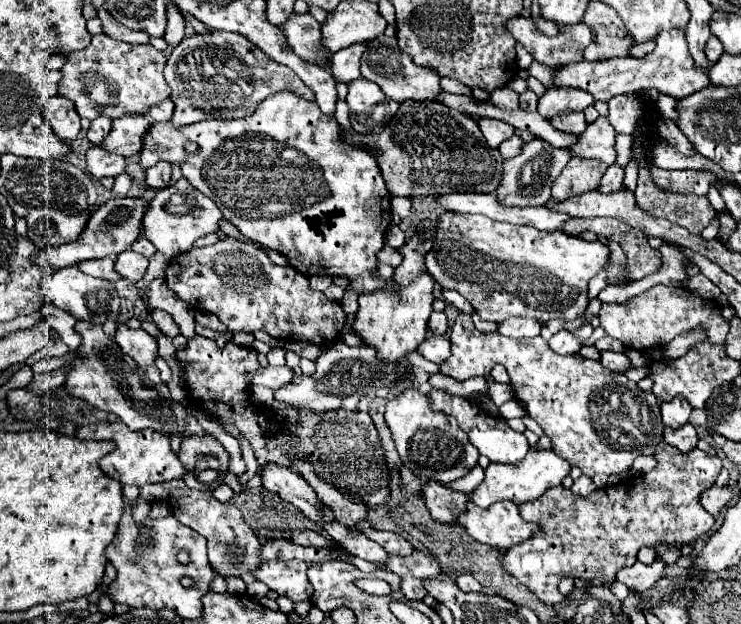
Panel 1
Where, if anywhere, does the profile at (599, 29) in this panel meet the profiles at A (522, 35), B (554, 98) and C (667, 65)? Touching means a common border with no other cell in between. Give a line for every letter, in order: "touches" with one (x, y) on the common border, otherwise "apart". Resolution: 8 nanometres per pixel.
A: touches (592, 39)
B: apart
C: touches (606, 58)

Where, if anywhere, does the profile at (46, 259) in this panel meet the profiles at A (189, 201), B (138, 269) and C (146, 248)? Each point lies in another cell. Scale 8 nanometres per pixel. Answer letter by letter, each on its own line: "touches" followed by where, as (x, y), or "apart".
A: touches (142, 218)
B: touches (122, 251)
C: touches (135, 240)

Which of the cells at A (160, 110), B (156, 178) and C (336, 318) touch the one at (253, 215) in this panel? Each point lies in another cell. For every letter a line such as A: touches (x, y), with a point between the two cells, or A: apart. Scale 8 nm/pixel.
A: touches (160, 120)
B: touches (157, 162)
C: touches (298, 271)

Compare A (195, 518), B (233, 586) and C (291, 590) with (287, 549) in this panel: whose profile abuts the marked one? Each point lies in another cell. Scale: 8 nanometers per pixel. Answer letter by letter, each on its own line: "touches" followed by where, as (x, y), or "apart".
A: touches (259, 552)
B: apart
C: touches (288, 560)

